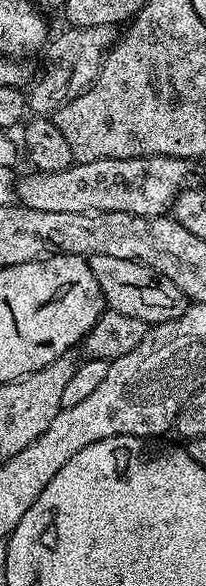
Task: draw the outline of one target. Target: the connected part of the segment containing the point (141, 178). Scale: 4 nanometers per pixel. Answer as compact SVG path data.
M133 157L75 163L59 173L30 171L27 177L17 178L16 197L32 211L124 211L128 215L160 217L173 210L174 202L183 192L186 176L190 173L186 165L189 164L180 157Z

